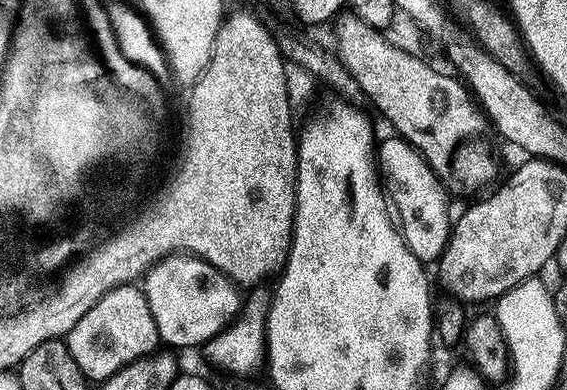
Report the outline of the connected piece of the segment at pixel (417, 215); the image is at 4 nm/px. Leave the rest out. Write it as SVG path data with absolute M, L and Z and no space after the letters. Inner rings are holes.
M390 138L378 144L377 167L385 180L385 191L393 204L403 239L418 259L438 260L447 247L447 238L451 235L453 226L453 214L451 215L451 207L447 204L448 188L406 139Z

